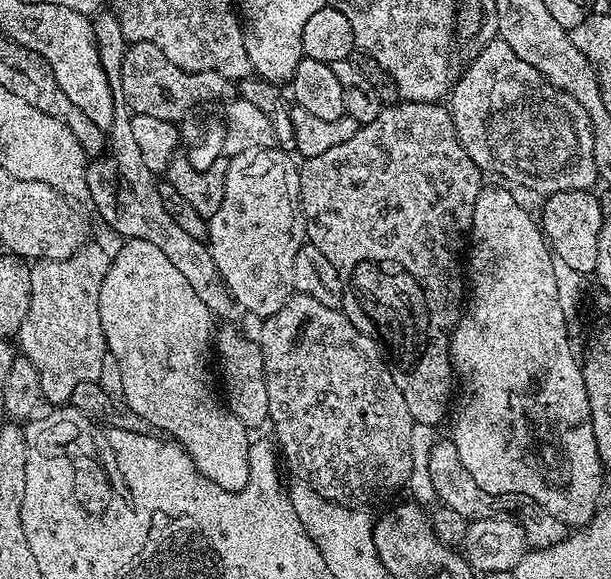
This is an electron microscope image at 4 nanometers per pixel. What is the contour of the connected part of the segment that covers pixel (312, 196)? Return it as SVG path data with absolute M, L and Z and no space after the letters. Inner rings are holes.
M413 100L381 107L378 118L374 118L374 122L369 124L360 125L354 138L333 146L331 150L326 150L326 154L309 156L303 163L299 165L300 208L304 212L306 236L314 246L318 246L318 250L322 250L322 254L326 254L326 258L330 258L330 262L334 262L338 274L346 282L342 309L344 317L359 332L375 338L382 345L382 351L388 361L388 369L392 372L403 400L406 401L406 410L410 410L413 421L418 424L439 426L445 419L445 423L449 419L450 405L454 400L452 332L455 331L466 304L466 268L462 263L462 257L466 252L466 237L472 231L474 202L478 202L478 194L482 187L480 167L472 161L470 154L466 154L458 138L458 130L452 121L451 111L440 102L427 104Z

